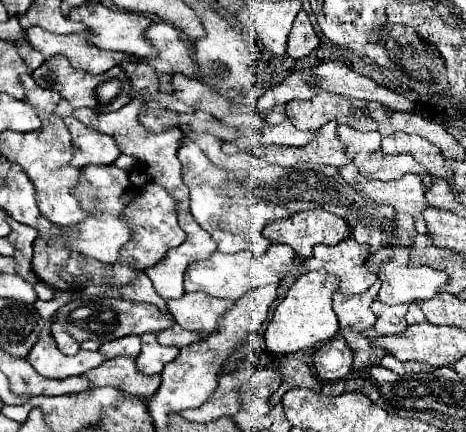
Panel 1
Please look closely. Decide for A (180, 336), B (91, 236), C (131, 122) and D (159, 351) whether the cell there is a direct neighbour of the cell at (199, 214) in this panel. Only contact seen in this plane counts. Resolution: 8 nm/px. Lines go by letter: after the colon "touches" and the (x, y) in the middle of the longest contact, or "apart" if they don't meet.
A: apart
B: apart
C: touches (181, 174)
D: apart

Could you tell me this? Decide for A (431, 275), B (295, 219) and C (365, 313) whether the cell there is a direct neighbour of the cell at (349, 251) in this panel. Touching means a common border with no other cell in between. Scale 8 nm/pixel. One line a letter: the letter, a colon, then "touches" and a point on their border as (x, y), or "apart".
A: touches (370, 265)
B: touches (340, 240)
C: touches (358, 292)

